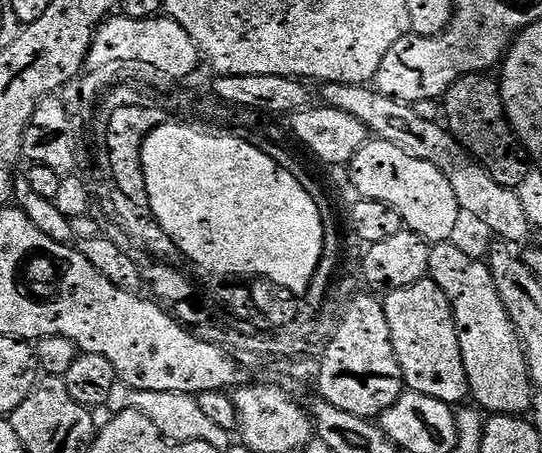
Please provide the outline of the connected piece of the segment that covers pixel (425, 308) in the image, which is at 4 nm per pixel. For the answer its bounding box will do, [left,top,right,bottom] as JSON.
[384,279,470,407]

